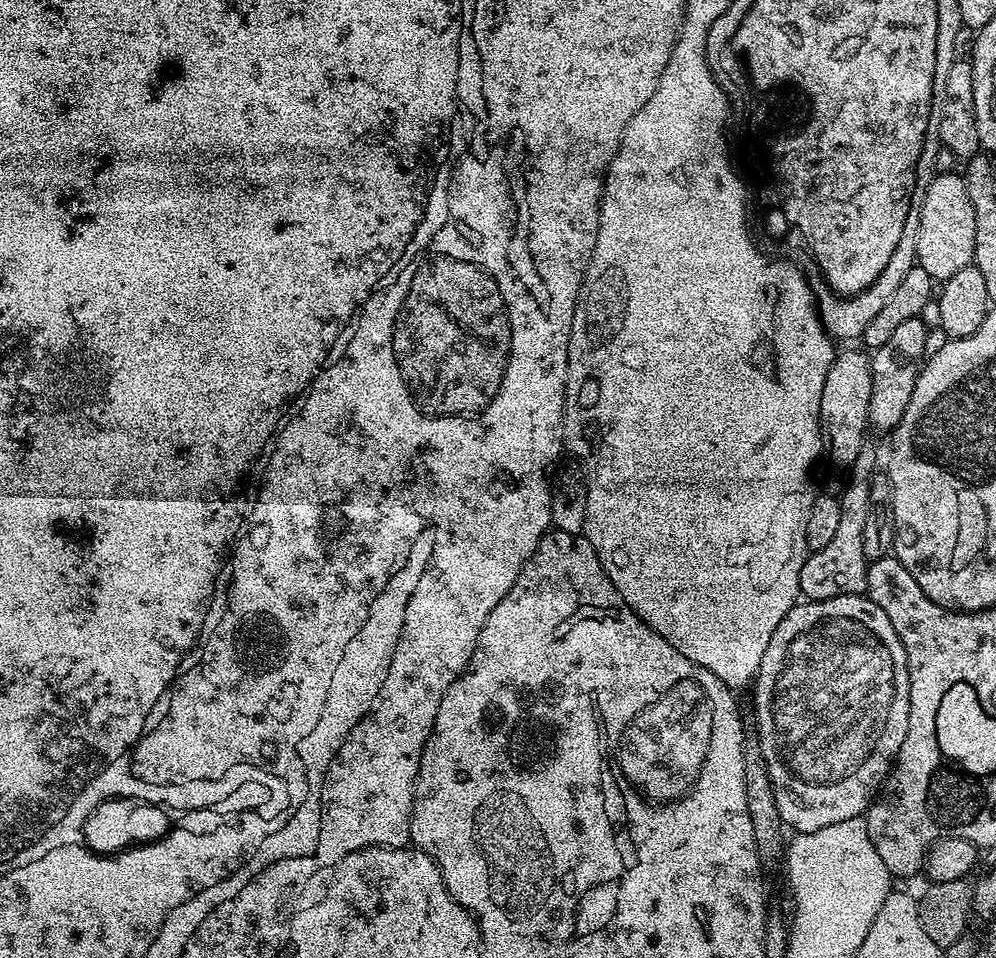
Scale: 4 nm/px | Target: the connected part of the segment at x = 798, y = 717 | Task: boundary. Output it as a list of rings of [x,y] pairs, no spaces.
[[[864,594],[835,596],[829,600],[808,600],[798,602],[778,622],[778,630],[770,638],[770,646],[766,646],[764,660],[760,663],[760,671],[756,674],[756,724],[754,730],[760,736],[762,754],[766,758],[766,766],[770,770],[770,782],[774,786],[774,798],[778,806],[781,821],[793,833],[826,830],[826,826],[834,826],[838,822],[846,822],[846,818],[858,818],[867,813],[868,805],[877,795],[878,789],[888,779],[892,765],[906,738],[906,730],[910,722],[910,678],[906,650],[894,634],[894,626],[890,626],[890,618],[886,618],[886,610],[878,606]]]

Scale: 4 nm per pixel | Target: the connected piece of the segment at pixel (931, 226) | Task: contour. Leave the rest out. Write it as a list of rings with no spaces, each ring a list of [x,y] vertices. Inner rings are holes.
[[[939,173],[927,188],[923,199],[922,217],[919,223],[918,266],[932,277],[933,281],[949,280],[972,261],[974,237],[977,226],[974,221],[974,206],[970,202],[968,184],[963,175]]]

